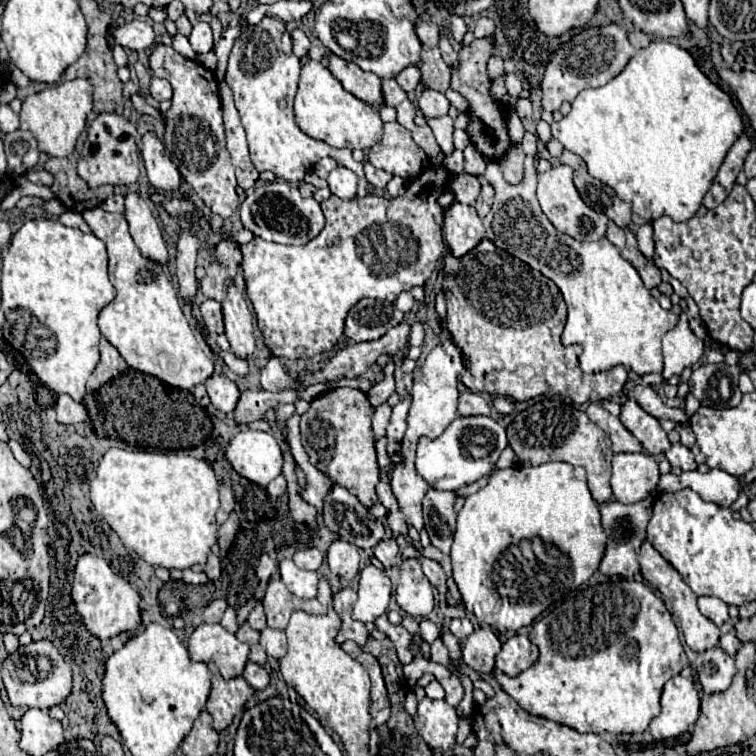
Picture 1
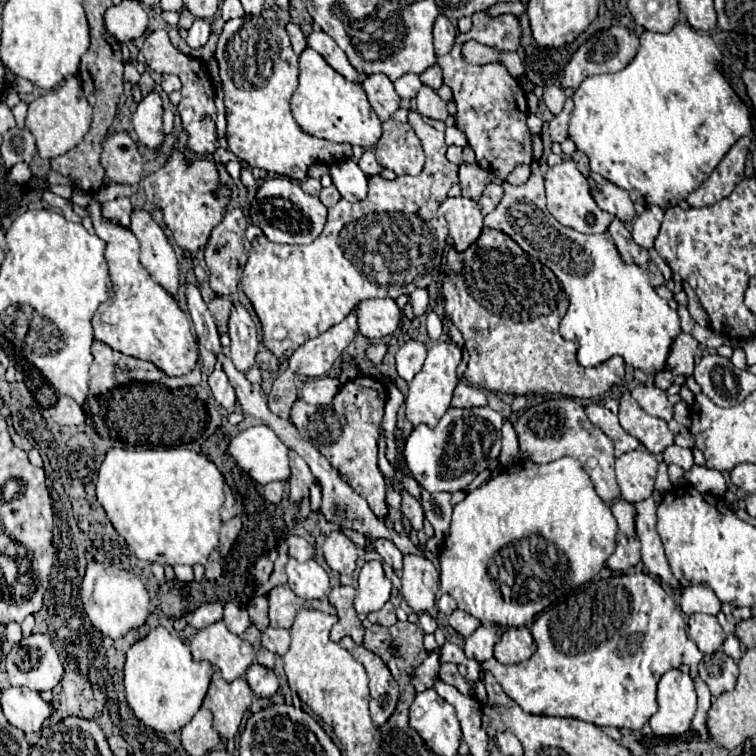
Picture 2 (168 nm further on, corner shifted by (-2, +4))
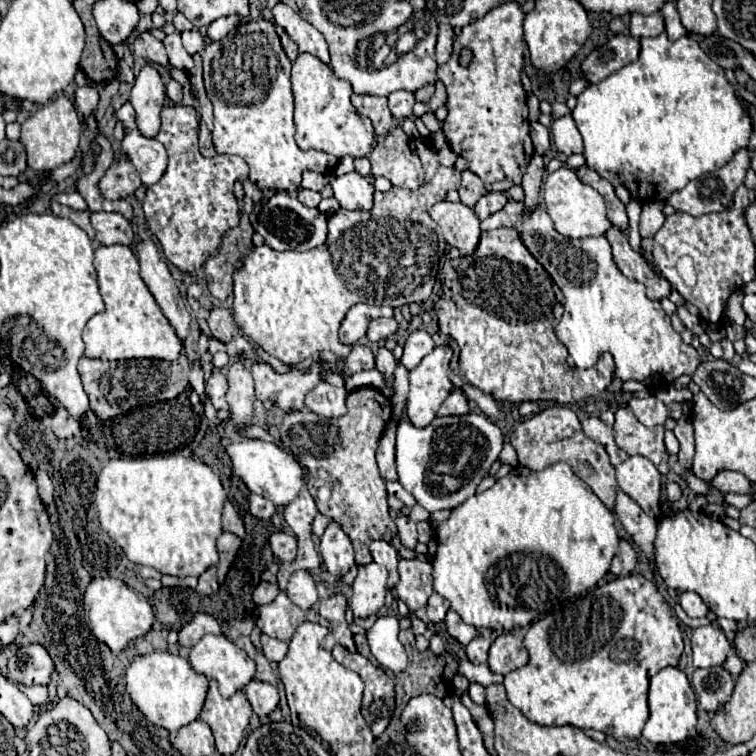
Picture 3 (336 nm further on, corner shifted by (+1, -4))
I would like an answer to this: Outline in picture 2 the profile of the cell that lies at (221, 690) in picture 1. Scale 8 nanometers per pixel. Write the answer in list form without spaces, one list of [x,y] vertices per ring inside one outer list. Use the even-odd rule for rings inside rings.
[[[214,668],[214,676],[204,698],[204,706],[214,714],[214,730],[222,738],[234,738],[244,712],[252,704],[254,692],[250,690],[244,678],[236,678],[234,682],[226,682],[220,676],[220,670]]]

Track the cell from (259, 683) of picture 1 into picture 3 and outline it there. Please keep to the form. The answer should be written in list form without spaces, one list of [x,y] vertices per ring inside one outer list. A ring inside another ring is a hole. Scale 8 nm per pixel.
[[[251,680],[245,690],[247,694],[247,700],[251,702],[253,706],[253,712],[263,718],[263,716],[269,716],[277,704],[279,704],[279,692],[275,686],[267,684],[267,682],[261,682],[261,680]]]

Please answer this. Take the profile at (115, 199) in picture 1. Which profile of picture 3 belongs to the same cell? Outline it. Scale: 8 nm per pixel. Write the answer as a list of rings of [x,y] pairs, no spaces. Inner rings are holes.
[[[93,212],[91,224],[95,228],[97,240],[105,246],[109,244],[133,244],[131,224],[119,212]]]

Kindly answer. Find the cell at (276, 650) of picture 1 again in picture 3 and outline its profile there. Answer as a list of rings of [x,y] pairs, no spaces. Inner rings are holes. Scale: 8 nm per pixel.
[[[261,634],[261,648],[263,648],[265,658],[271,662],[281,662],[287,654],[287,644],[277,638],[271,638],[267,634]]]

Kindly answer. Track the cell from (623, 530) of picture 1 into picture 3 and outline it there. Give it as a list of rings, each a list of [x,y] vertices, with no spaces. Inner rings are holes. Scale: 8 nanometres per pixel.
[[[621,540],[621,552],[613,558],[611,574],[627,576],[627,574],[633,572],[635,564],[637,564],[637,552],[633,550],[633,546],[627,540]]]

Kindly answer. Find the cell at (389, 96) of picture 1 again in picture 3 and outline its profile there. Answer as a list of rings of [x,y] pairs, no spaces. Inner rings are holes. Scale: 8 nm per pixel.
[[[353,94],[351,102],[353,102],[355,110],[361,116],[367,116],[373,122],[373,128],[375,128],[377,136],[383,136],[393,128],[393,116],[391,116],[391,112],[387,108],[387,98]]]

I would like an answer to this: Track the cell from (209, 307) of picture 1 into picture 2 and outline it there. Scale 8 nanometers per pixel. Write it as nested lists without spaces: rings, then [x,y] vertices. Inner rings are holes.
[[[216,296],[212,302],[208,302],[208,310],[212,312],[214,320],[216,320],[216,326],[218,326],[218,332],[228,332],[228,316],[230,316],[230,310],[232,310],[232,302],[230,298],[226,296]]]

